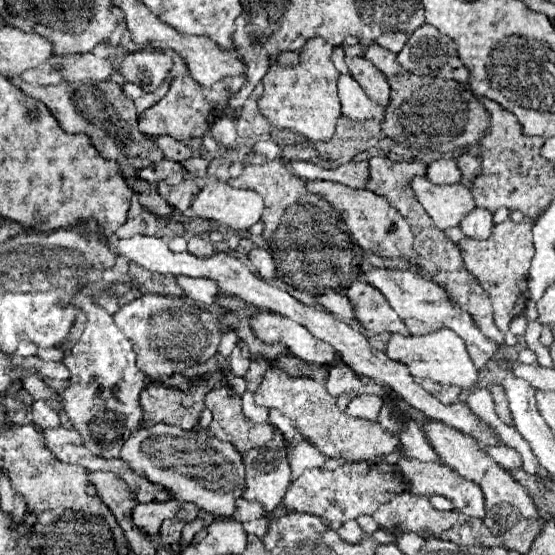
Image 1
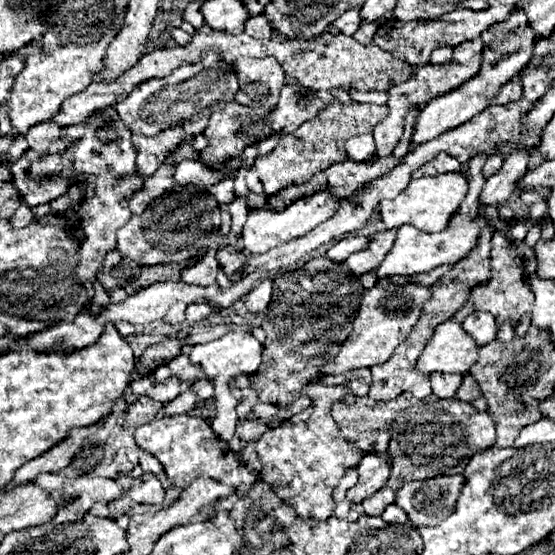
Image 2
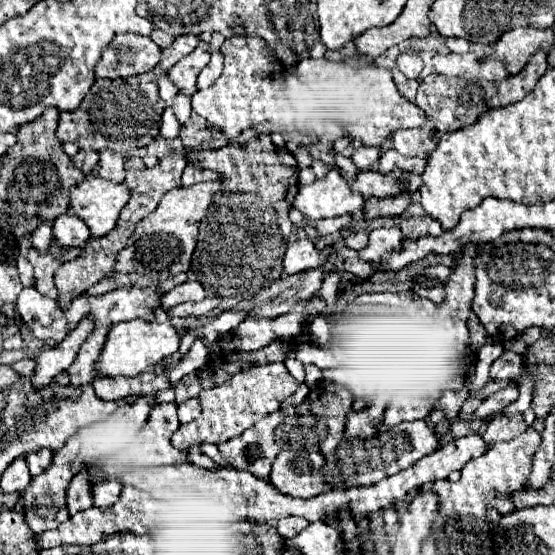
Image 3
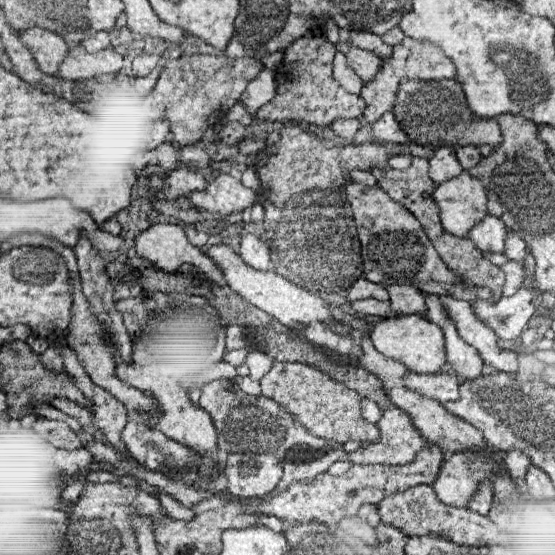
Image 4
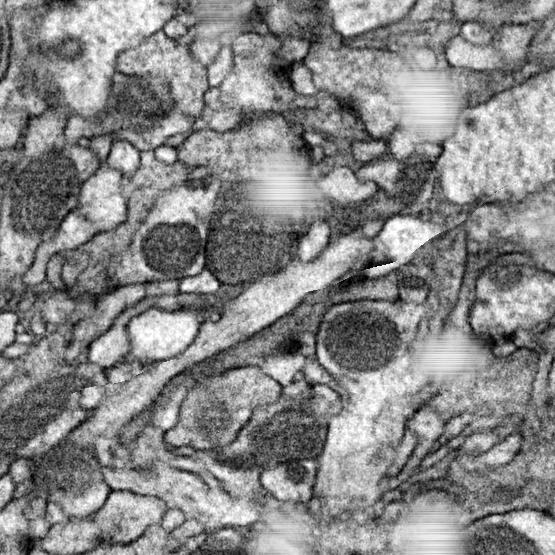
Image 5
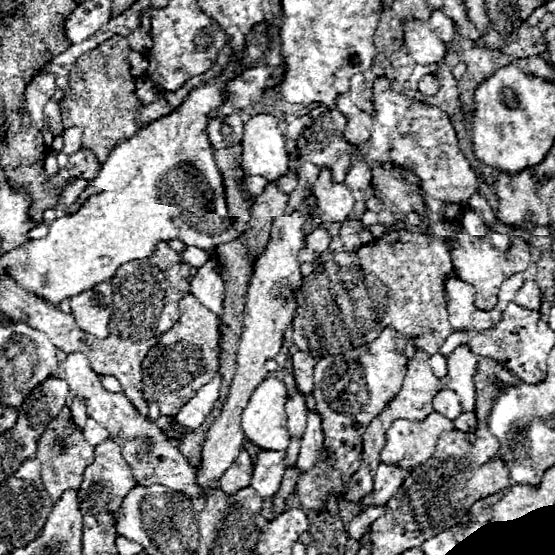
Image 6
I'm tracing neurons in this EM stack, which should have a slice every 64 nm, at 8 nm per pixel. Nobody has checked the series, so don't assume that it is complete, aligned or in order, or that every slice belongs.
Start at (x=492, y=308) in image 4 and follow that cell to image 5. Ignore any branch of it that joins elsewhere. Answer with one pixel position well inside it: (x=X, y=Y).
(x=57, y=309)

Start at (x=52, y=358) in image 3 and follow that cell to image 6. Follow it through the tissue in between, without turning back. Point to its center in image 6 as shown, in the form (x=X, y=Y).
(x=312, y=442)

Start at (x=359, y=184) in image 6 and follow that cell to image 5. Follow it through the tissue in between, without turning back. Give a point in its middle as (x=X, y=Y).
(x=366, y=151)

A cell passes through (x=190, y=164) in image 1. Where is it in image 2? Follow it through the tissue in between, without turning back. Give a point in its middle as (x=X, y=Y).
(x=206, y=388)

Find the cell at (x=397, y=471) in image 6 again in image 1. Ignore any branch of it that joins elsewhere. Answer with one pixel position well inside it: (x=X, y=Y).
(x=478, y=226)

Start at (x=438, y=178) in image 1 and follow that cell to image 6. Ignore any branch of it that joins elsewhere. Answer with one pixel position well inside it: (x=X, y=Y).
(x=446, y=404)

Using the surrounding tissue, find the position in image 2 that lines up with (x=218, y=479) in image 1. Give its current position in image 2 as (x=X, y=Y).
(x=215, y=77)

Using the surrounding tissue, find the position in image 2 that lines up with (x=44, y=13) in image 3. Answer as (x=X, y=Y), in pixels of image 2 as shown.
(x=511, y=540)

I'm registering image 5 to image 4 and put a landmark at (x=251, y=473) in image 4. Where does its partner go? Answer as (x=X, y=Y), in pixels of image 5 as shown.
(x=290, y=480)

